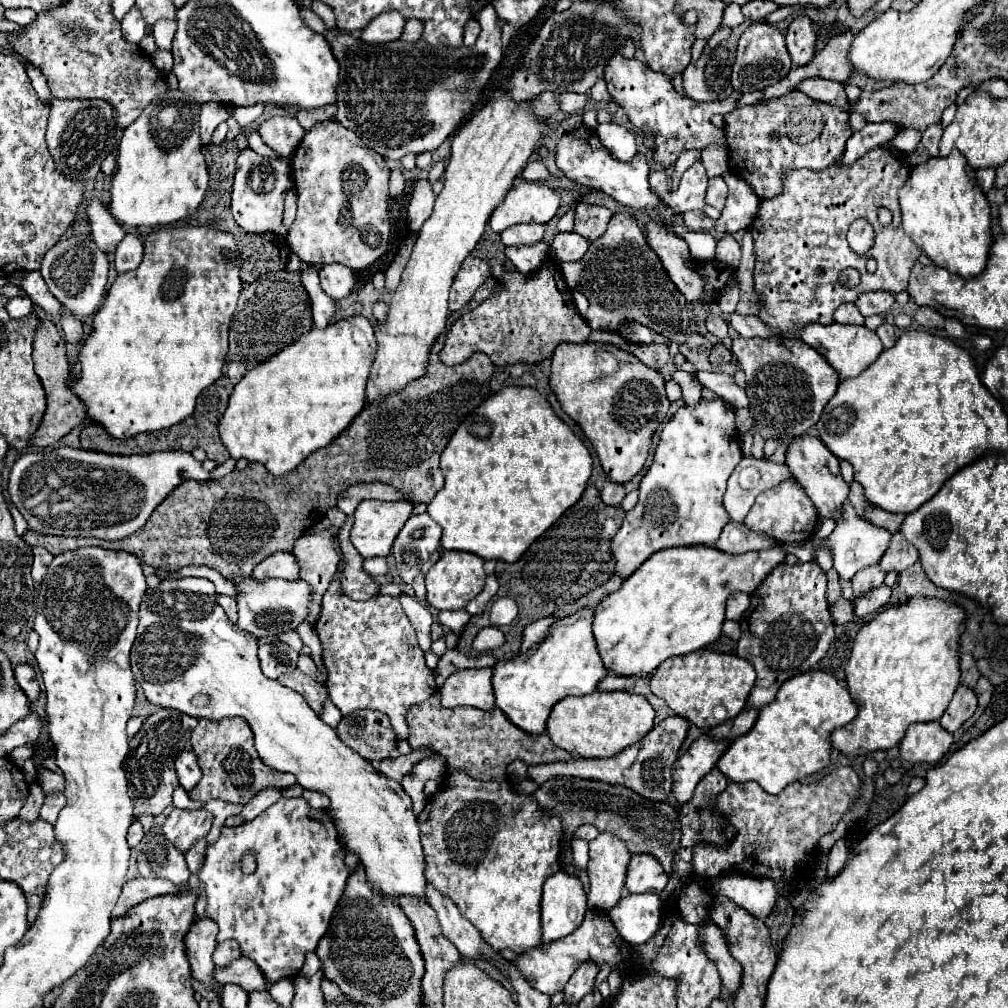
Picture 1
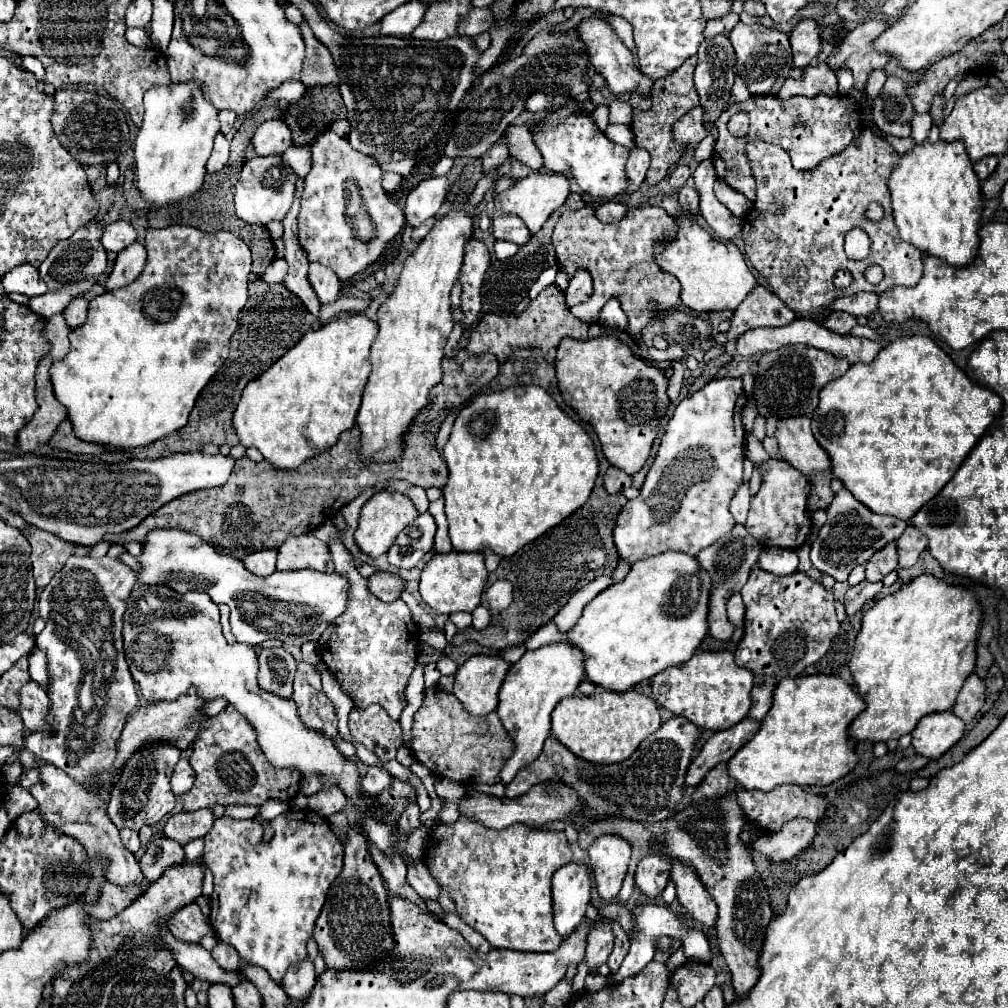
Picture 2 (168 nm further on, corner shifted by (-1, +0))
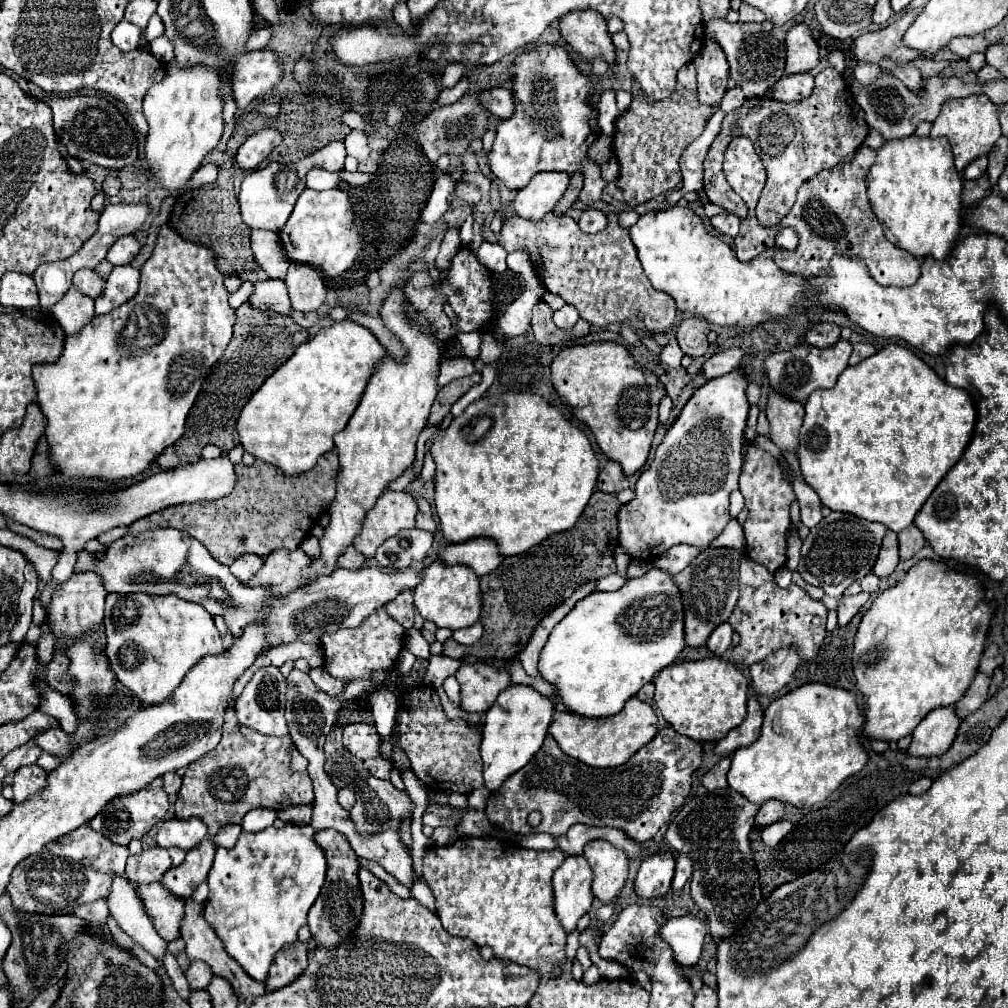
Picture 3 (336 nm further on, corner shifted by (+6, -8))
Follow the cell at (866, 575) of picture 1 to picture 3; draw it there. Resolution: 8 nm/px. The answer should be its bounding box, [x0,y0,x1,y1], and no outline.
[871,531,899,579]

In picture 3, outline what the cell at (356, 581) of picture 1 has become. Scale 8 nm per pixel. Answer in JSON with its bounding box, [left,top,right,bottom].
[383,591,413,629]

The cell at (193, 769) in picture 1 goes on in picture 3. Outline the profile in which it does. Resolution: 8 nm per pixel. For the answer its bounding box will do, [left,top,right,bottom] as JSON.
[163,773,181,795]

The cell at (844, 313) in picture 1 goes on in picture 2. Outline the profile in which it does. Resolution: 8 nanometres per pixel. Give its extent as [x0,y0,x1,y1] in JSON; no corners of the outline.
[822,311,856,335]

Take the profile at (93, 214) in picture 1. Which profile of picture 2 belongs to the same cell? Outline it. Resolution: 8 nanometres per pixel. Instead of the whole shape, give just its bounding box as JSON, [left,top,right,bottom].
[102,221,136,251]

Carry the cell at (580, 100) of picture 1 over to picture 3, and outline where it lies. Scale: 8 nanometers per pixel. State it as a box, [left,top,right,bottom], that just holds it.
[481,87,515,117]

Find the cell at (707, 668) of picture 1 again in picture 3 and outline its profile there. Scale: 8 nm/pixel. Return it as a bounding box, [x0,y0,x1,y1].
[653,657,749,741]

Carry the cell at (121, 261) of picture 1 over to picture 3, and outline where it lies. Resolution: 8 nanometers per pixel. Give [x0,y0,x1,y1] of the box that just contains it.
[95,265,139,315]

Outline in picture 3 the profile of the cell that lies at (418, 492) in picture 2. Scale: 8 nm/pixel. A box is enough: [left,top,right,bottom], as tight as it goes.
[415,495,435,533]

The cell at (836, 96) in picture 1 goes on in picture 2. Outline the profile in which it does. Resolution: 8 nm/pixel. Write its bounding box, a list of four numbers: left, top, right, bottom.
[778,63,838,99]

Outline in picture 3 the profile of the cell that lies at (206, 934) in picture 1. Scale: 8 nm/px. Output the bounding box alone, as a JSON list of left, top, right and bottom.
[137,883,185,941]

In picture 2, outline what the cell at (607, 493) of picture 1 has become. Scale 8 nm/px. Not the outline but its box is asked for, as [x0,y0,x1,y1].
[604,467,632,493]

